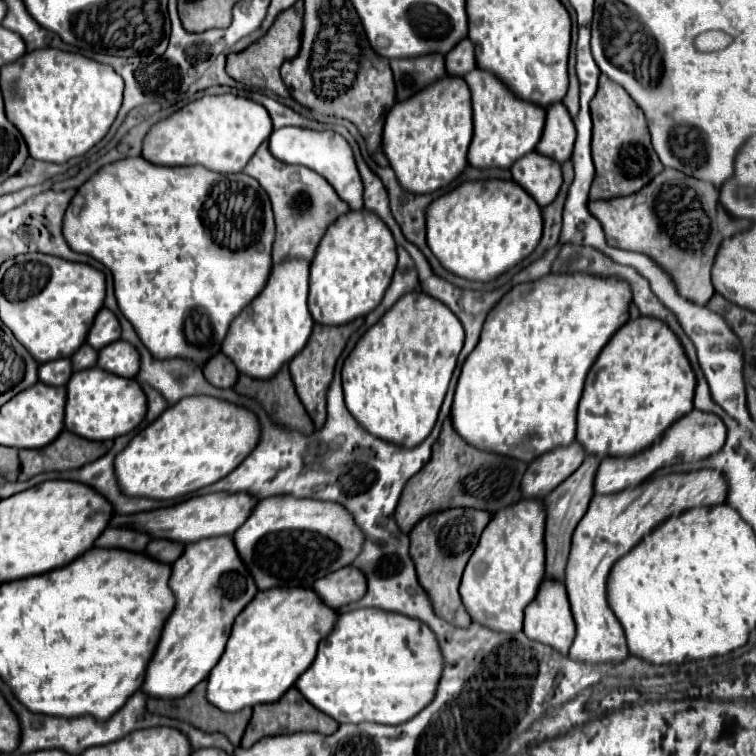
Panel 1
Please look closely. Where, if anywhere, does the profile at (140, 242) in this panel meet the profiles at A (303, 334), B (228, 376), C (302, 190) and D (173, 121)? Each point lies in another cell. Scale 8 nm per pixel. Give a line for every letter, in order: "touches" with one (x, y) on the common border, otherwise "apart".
A: touches (246, 305)
B: touches (209, 358)
C: touches (271, 209)
D: touches (189, 165)

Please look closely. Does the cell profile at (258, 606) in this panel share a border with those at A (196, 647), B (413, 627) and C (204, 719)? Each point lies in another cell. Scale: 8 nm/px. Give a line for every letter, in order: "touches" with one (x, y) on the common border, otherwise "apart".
A: touches (229, 635)
B: touches (317, 647)
C: touches (217, 706)

